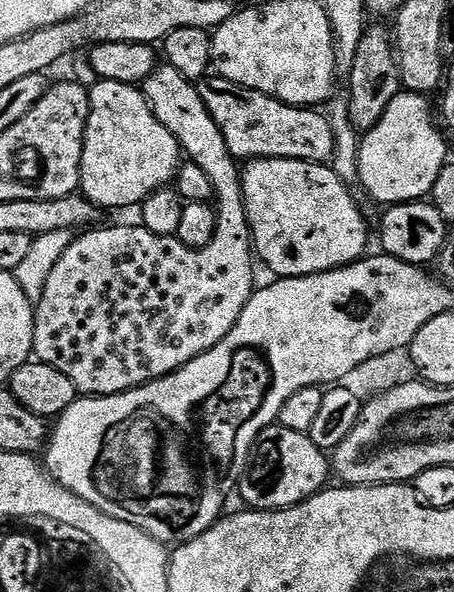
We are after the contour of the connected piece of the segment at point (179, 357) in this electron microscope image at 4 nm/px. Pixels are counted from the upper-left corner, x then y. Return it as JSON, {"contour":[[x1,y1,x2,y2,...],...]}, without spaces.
{"contour":[[162,62,159,63,152,74,148,74,148,78,142,81,140,87,142,93,146,95,146,101,150,103,152,114,156,114,160,126,164,126,164,130,168,130,168,134,172,134,172,138,176,138,185,159,189,163,200,166,200,170,204,170,204,174,208,174,208,182,212,182,214,187,214,200,216,201,216,211,218,213,216,234,212,238,212,242,208,242,208,246,203,248,189,248,184,246,184,242,180,242,177,238,157,236,141,226,135,226,135,228,100,228,101,226,98,226,93,230,83,231,81,233,82,237,79,235,72,240,71,245,64,250,59,262,53,267,52,274,48,275,43,293,40,294,40,298,34,304,33,355,36,357,37,363,47,364,56,370,60,370,60,374,67,376,72,381,72,386,76,386,76,390,82,396,115,396,121,392,144,386,153,380,164,378,169,372,183,368,188,362,192,362,192,358,212,350,212,346,216,346,216,342,220,342,225,338,228,330,232,330,232,326,236,326,244,306,256,291,256,283,254,284,256,256,252,251,248,214,244,206,242,168,239,161,235,160,234,155,228,150,228,142,224,142,224,134,220,134,220,126,216,126,216,118,212,118,212,114,208,114,208,106,204,106,204,98,200,98,197,83,184,78,184,74,180,74,180,70,176,70,170,64]]}

